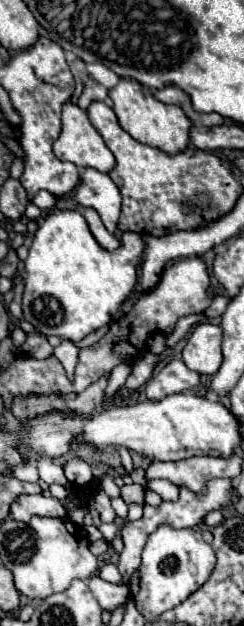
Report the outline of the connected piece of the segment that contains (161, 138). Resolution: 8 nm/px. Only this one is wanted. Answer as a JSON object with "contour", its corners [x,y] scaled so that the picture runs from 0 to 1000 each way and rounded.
{"contour":[[[504,125],[471,141],[455,141],[447,157],[463,160],[463,179],[480,182],[496,204],[529,211],[561,227],[652,236],[693,249],[717,249],[775,236],[775,208],[791,198],[734,169],[693,169],[635,160],[611,147],[594,147],[594,137],[529,125]]]}

